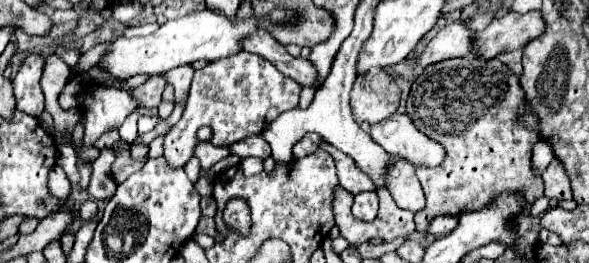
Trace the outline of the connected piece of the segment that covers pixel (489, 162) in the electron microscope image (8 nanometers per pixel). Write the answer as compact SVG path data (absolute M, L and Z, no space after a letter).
M472 56L452 58L422 70L422 74L416 78L408 94L406 114L410 116L410 120L420 132L424 132L428 138L444 146L446 158L436 168L428 168L428 166L416 168L416 176L426 194L426 208L416 214L416 230L424 232L430 220L440 214L460 216L464 212L480 210L482 206L490 204L506 190L520 192L528 202L524 216L530 214L530 206L534 204L534 200L544 194L544 184L542 184L542 178L536 178L532 174L532 164L530 164L532 146L540 140L540 136L524 126L518 126L518 122L514 122L514 114L520 116L522 106L524 106L524 90L518 82L518 76L498 58L492 58L492 60L472 58Z

